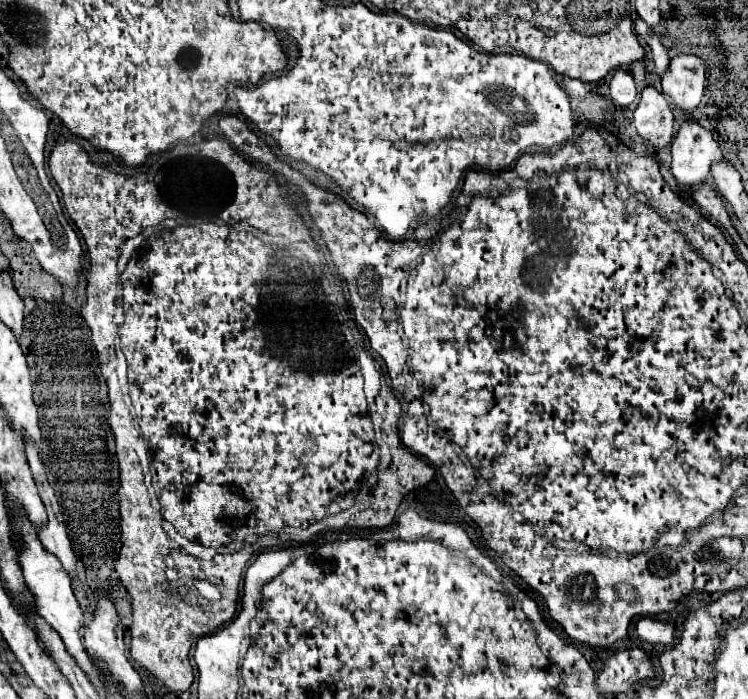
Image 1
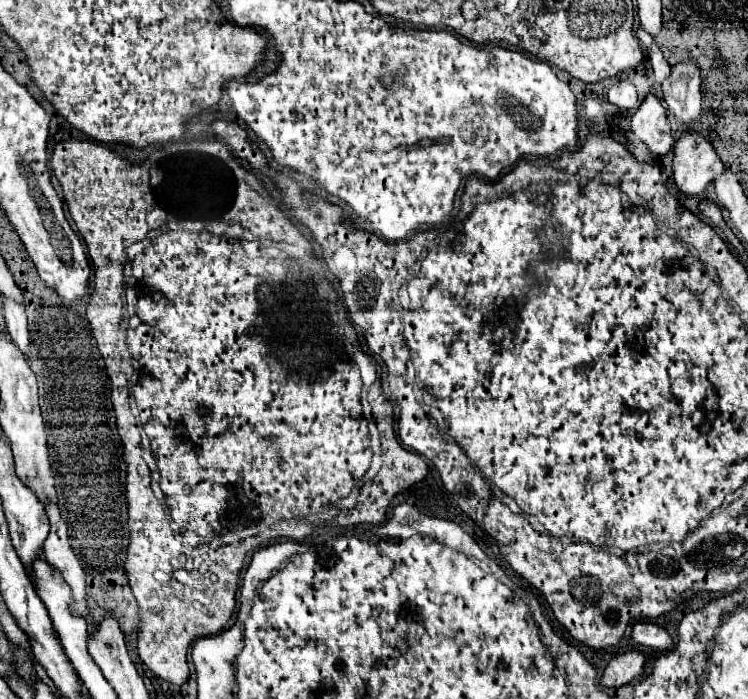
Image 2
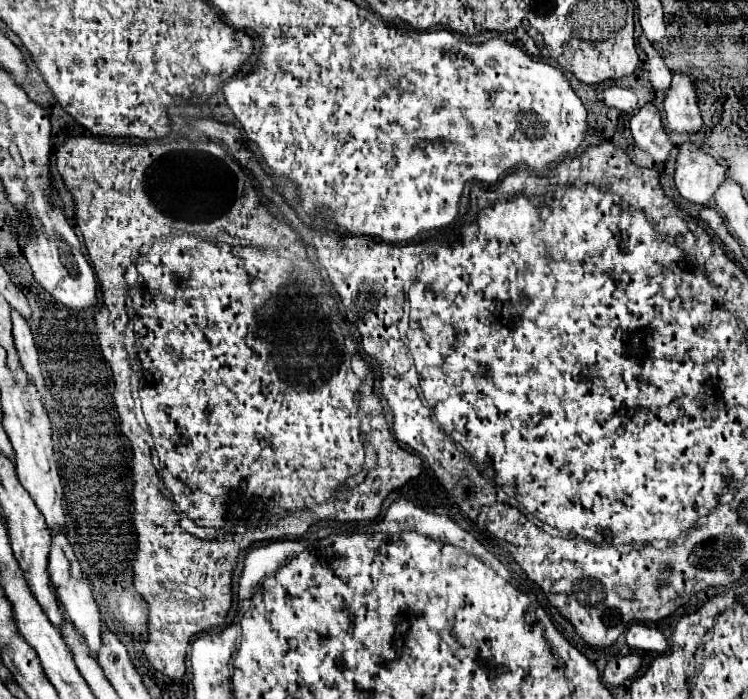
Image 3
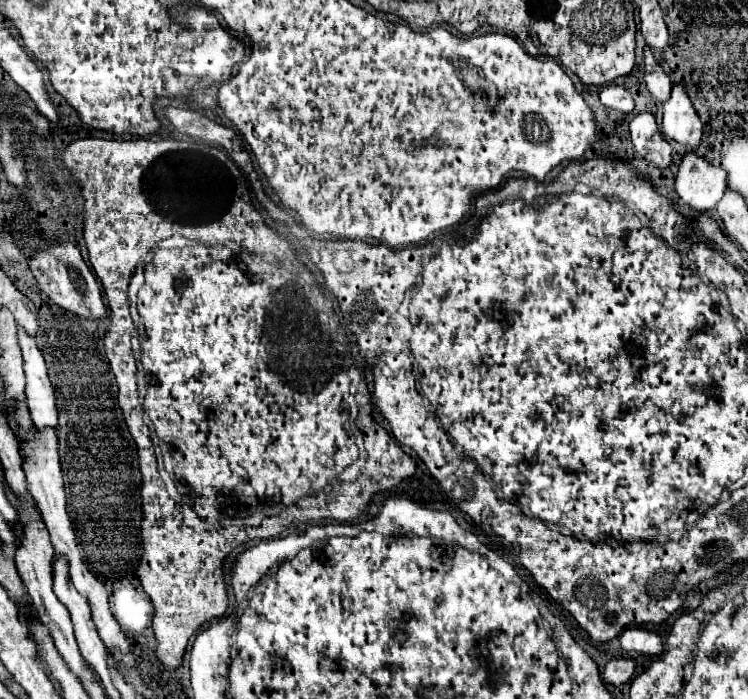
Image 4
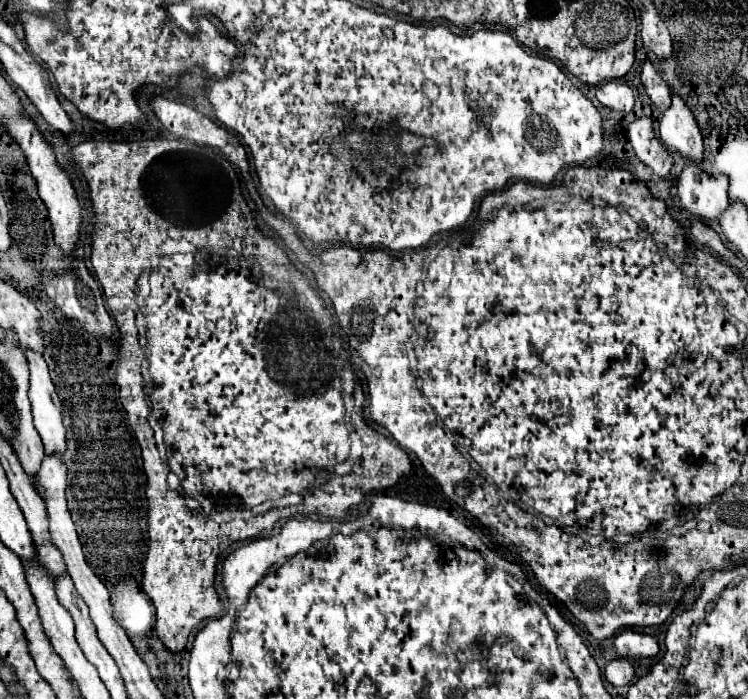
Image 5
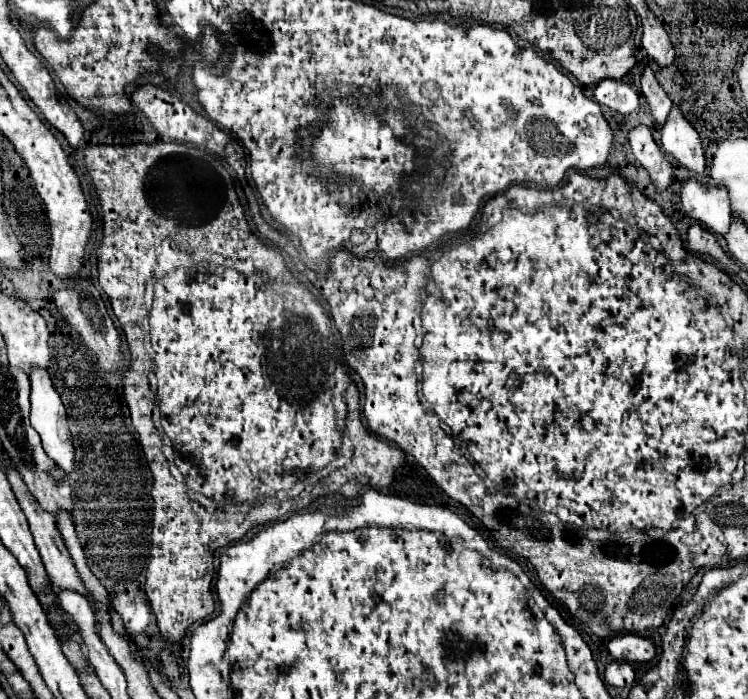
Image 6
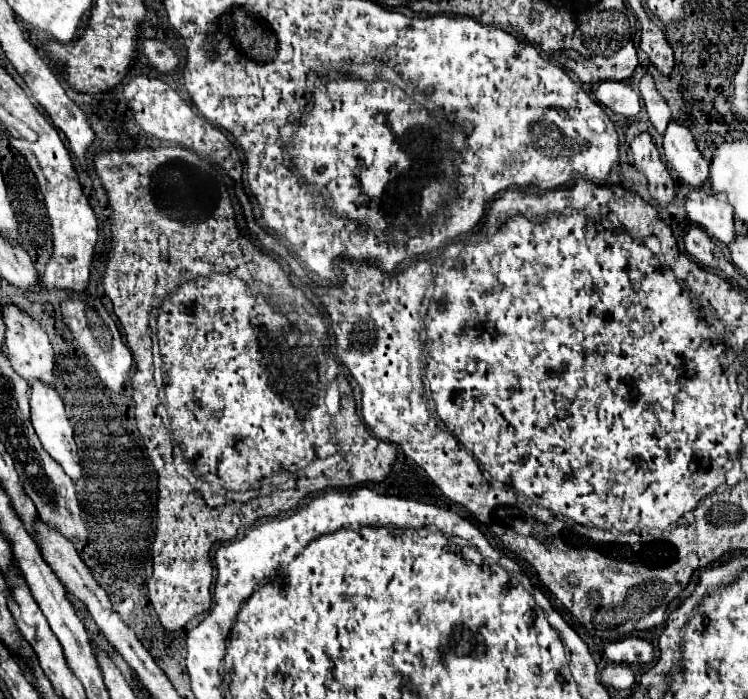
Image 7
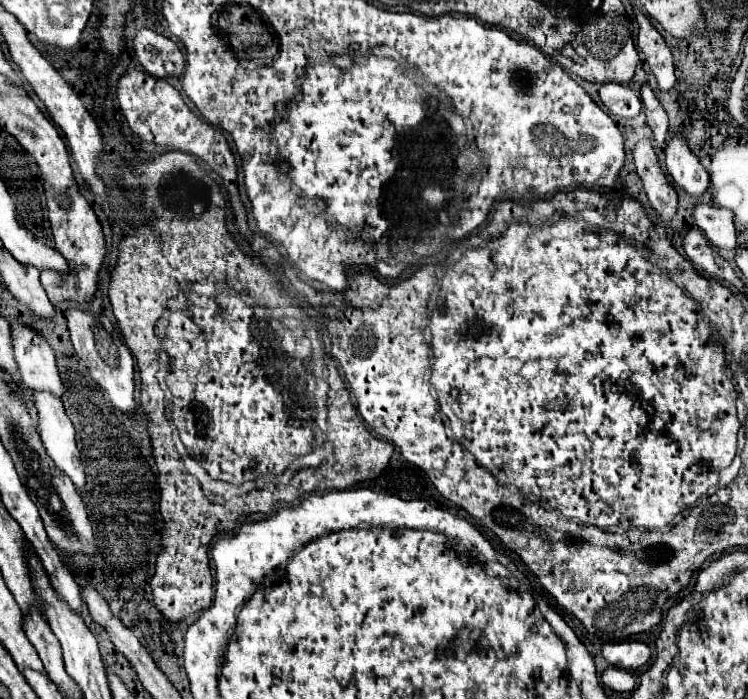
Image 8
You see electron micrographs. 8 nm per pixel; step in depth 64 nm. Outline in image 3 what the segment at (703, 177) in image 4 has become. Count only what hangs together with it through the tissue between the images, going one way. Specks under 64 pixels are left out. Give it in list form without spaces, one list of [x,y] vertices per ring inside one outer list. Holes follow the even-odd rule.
[[[682,142],[678,146],[674,182],[680,196],[686,200],[706,206],[714,198],[724,176],[726,170],[700,144]]]

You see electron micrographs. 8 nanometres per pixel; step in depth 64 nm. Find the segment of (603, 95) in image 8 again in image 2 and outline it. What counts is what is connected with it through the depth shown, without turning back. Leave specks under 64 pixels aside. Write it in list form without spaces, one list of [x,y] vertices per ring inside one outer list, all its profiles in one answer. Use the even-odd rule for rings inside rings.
[[[620,80],[620,82],[612,84],[610,90],[608,90],[608,100],[610,100],[610,104],[614,104],[618,108],[624,108],[624,110],[634,108],[636,102],[638,102],[634,84],[628,82],[628,80]]]

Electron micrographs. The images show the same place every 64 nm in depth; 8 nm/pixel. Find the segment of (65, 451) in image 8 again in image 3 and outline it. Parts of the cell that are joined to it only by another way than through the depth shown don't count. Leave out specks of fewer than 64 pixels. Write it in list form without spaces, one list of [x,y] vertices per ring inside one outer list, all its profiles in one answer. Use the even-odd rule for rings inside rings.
[[[12,310],[10,312],[12,316],[12,336],[14,336],[14,344],[16,344],[16,350],[20,354],[20,362],[24,366],[24,370],[32,376],[32,380],[36,382],[38,386],[38,392],[40,396],[44,396],[44,378],[40,374],[40,368],[38,368],[38,350],[34,346],[34,338],[32,338],[32,332],[30,332],[30,326],[28,322],[22,318],[20,312]]]

